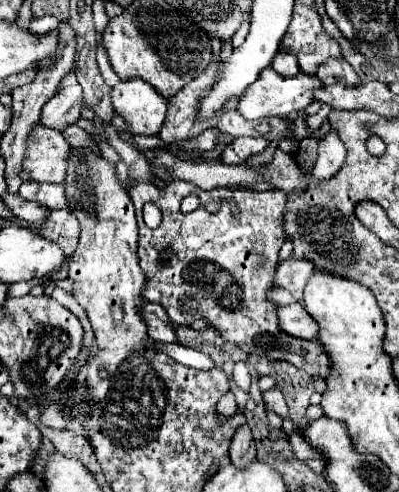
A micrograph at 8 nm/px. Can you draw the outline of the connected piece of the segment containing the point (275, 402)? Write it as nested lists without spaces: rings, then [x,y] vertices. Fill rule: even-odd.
[[[271,387],[269,391],[265,391],[263,393],[263,403],[265,403],[267,411],[275,411],[279,417],[287,419],[287,403],[285,403],[285,397],[279,391],[279,387]]]

